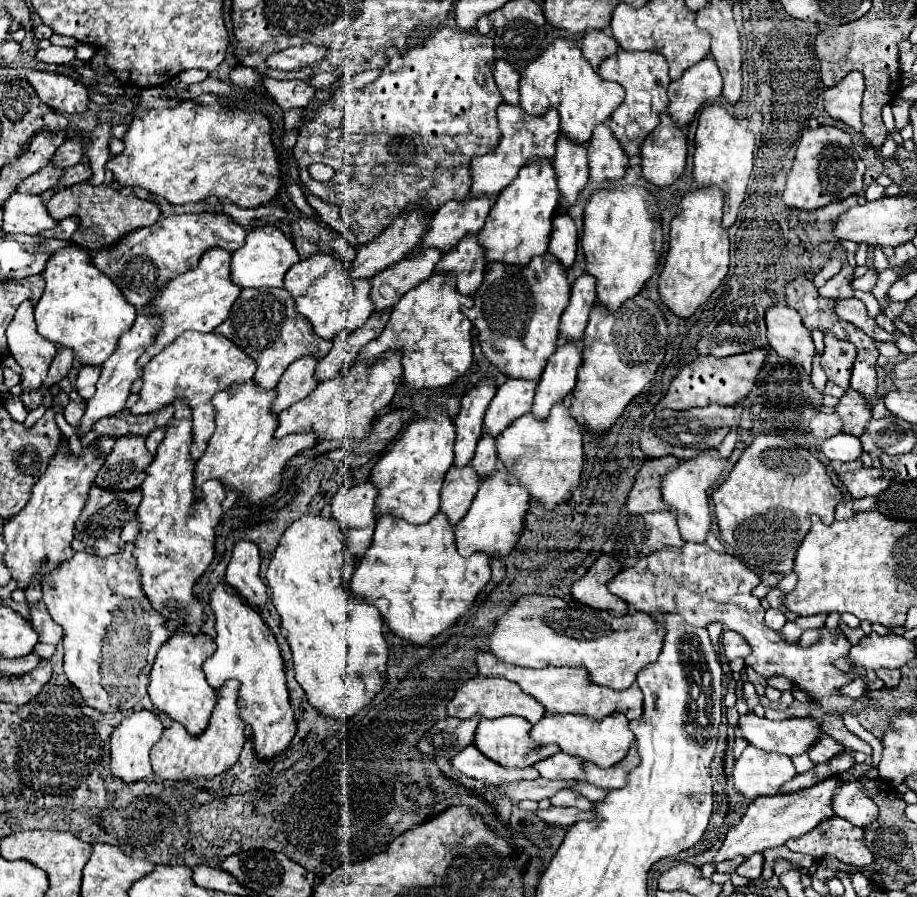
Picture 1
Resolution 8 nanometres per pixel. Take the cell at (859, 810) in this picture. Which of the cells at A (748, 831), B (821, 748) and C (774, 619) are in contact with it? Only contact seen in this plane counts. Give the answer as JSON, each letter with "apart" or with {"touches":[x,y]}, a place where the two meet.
{"A":{"touches":[832,800]},"B":"apart","C":"apart"}

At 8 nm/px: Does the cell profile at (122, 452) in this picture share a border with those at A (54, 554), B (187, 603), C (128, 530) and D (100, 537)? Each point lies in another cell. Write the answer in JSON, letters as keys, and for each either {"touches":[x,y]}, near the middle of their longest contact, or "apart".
{"A":{"touches":[97,472]},"B":{"touches":[146,469]},"C":"apart","D":{"touches":[115,491]}}

